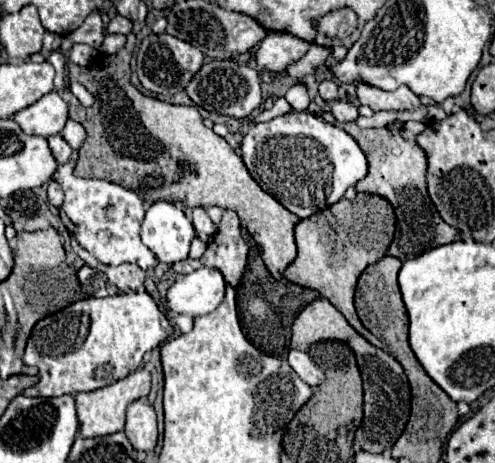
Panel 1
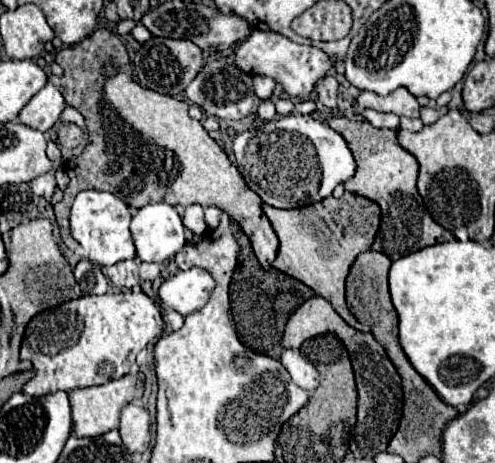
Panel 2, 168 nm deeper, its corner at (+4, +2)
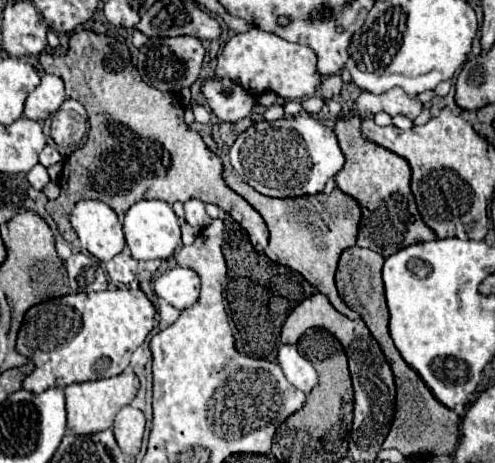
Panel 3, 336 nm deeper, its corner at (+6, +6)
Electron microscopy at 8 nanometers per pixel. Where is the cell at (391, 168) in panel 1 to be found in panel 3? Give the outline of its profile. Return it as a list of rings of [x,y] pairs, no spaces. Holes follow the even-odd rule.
[[[358,116],[338,118],[334,134],[346,156],[344,168],[336,174],[336,186],[342,192],[356,198],[362,206],[362,226],[356,244],[362,248],[370,248],[382,254],[384,258],[388,258],[406,246],[426,240],[436,240],[434,230],[430,230],[424,224],[414,194],[410,190],[410,176],[412,176],[410,164],[392,150],[364,138],[362,118]]]

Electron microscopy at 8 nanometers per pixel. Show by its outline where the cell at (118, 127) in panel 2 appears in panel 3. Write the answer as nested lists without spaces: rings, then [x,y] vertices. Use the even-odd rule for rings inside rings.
[[[78,30],[70,36],[70,48],[64,56],[40,58],[40,64],[46,74],[56,74],[66,84],[66,98],[82,102],[90,120],[90,134],[84,148],[76,150],[66,162],[60,178],[60,196],[46,204],[46,212],[56,220],[64,240],[74,242],[74,230],[70,228],[70,212],[80,198],[98,198],[110,204],[118,216],[126,214],[126,202],[140,202],[144,198],[156,198],[164,202],[186,202],[198,198],[202,202],[212,202],[226,210],[234,220],[248,232],[250,242],[258,254],[268,246],[268,226],[264,218],[222,178],[222,160],[206,146],[202,136],[196,130],[190,130],[184,122],[184,106],[172,92],[160,92],[142,82],[138,70],[130,66],[130,52],[126,44],[118,42],[106,34],[94,34],[90,30]]]

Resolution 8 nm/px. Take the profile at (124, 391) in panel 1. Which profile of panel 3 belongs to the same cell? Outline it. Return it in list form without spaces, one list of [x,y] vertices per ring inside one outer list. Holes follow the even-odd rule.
[[[126,370],[114,378],[70,384],[64,388],[66,394],[66,412],[68,412],[68,430],[74,434],[96,434],[106,428],[112,428],[116,412],[130,404],[140,388],[140,380],[132,370]]]

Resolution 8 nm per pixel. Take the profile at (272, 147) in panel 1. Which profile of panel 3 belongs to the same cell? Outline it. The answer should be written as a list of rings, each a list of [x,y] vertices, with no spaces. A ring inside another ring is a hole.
[[[308,112],[284,116],[274,122],[258,122],[244,130],[230,148],[230,162],[238,176],[256,192],[270,198],[294,198],[318,194],[344,166],[344,154],[332,128]]]

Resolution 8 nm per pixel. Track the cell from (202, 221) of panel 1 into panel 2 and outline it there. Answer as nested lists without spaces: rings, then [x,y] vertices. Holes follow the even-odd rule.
[[[192,204],[184,212],[184,226],[192,234],[204,234],[206,232],[206,222],[204,222],[204,208],[200,204]]]

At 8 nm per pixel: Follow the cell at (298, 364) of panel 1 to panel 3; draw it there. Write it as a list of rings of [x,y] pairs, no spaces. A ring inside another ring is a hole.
[[[280,346],[278,364],[284,370],[290,384],[302,392],[310,392],[318,384],[318,374],[314,366],[296,350],[296,346]]]

